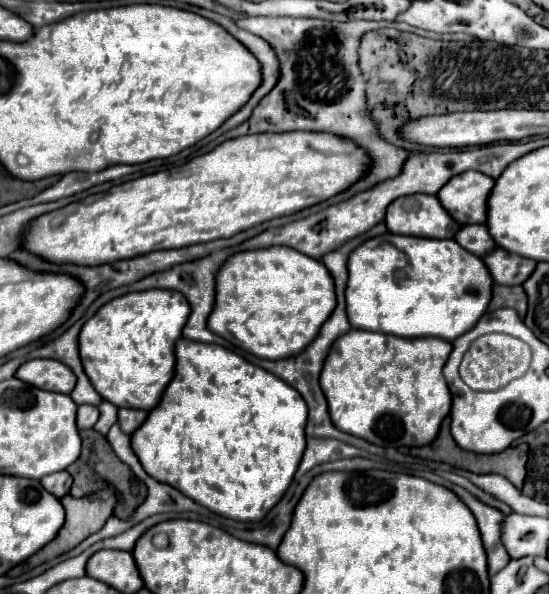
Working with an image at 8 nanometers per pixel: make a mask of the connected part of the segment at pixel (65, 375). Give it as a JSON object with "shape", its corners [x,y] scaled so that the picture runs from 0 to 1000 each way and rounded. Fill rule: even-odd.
{"shape":[[[95,604],[47,608],[29,625],[29,635],[69,655],[120,662],[120,665],[131,662],[135,648],[138,648],[138,631],[131,628],[131,621],[124,621],[117,611],[95,608]]]}

